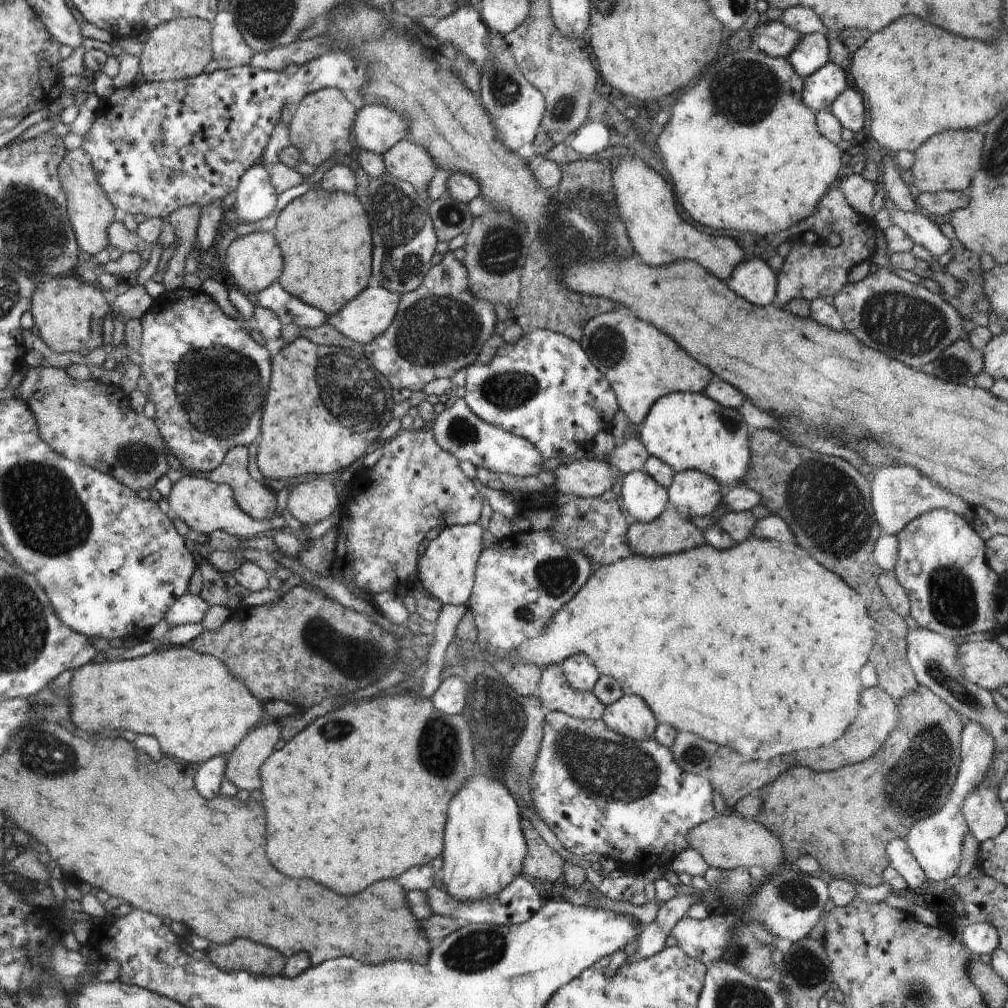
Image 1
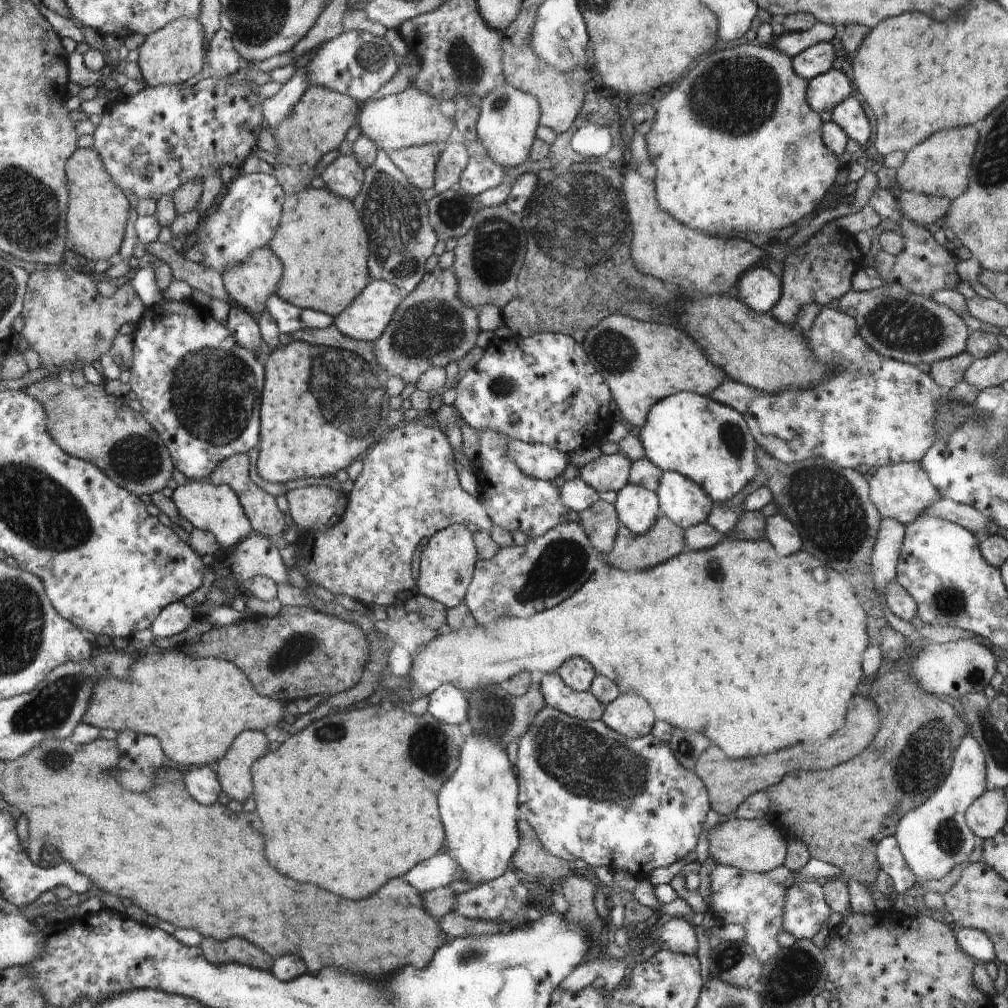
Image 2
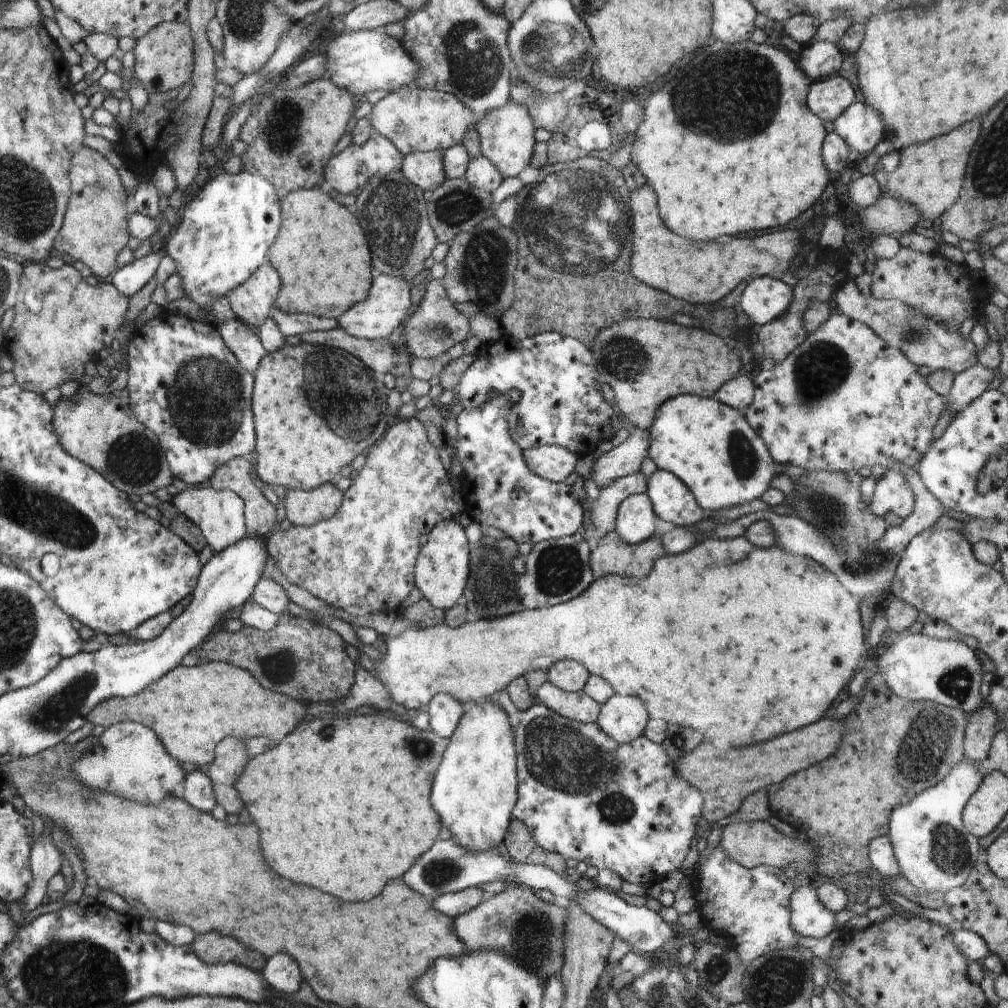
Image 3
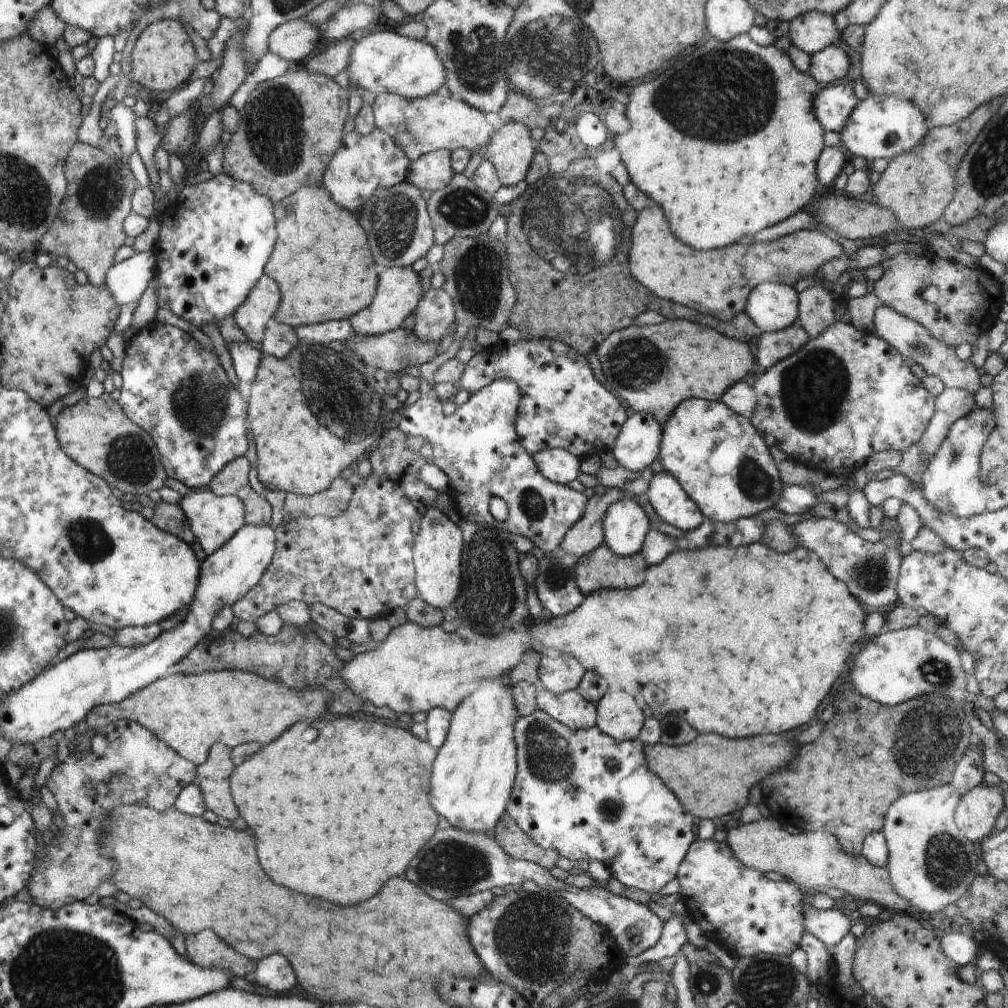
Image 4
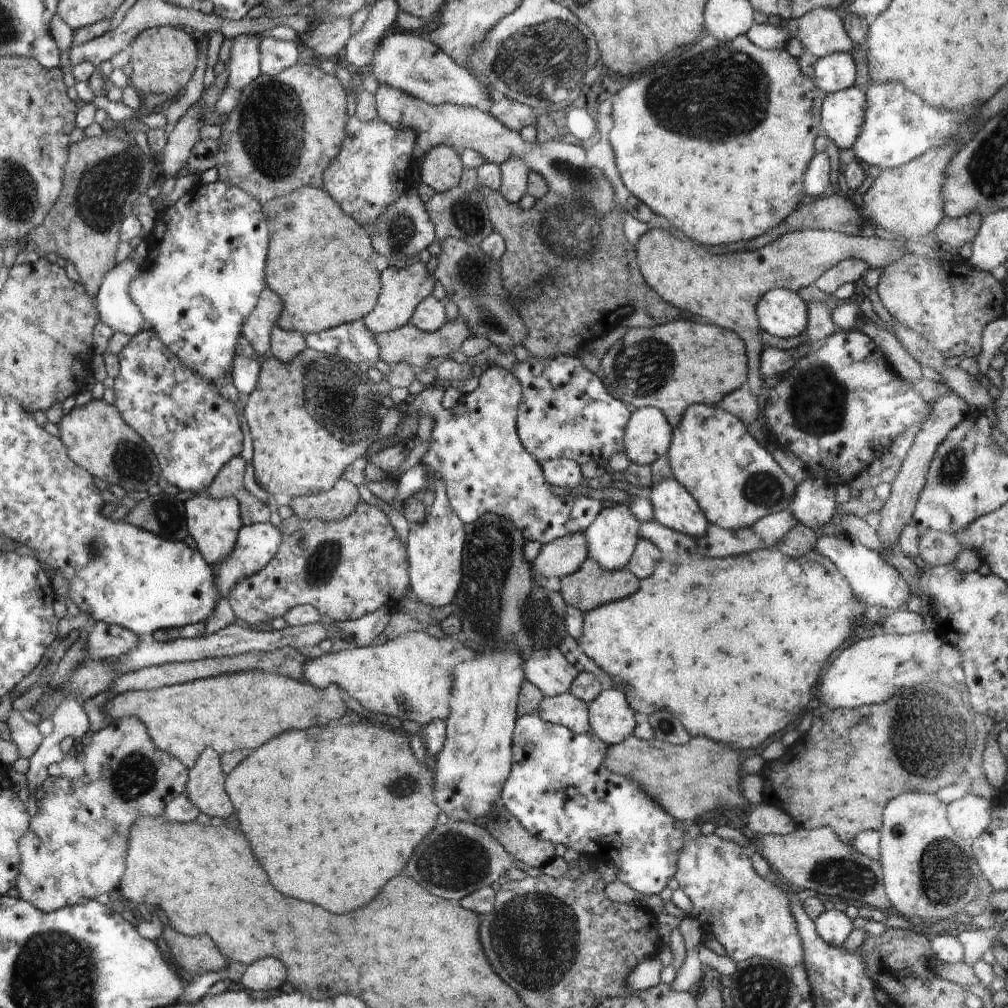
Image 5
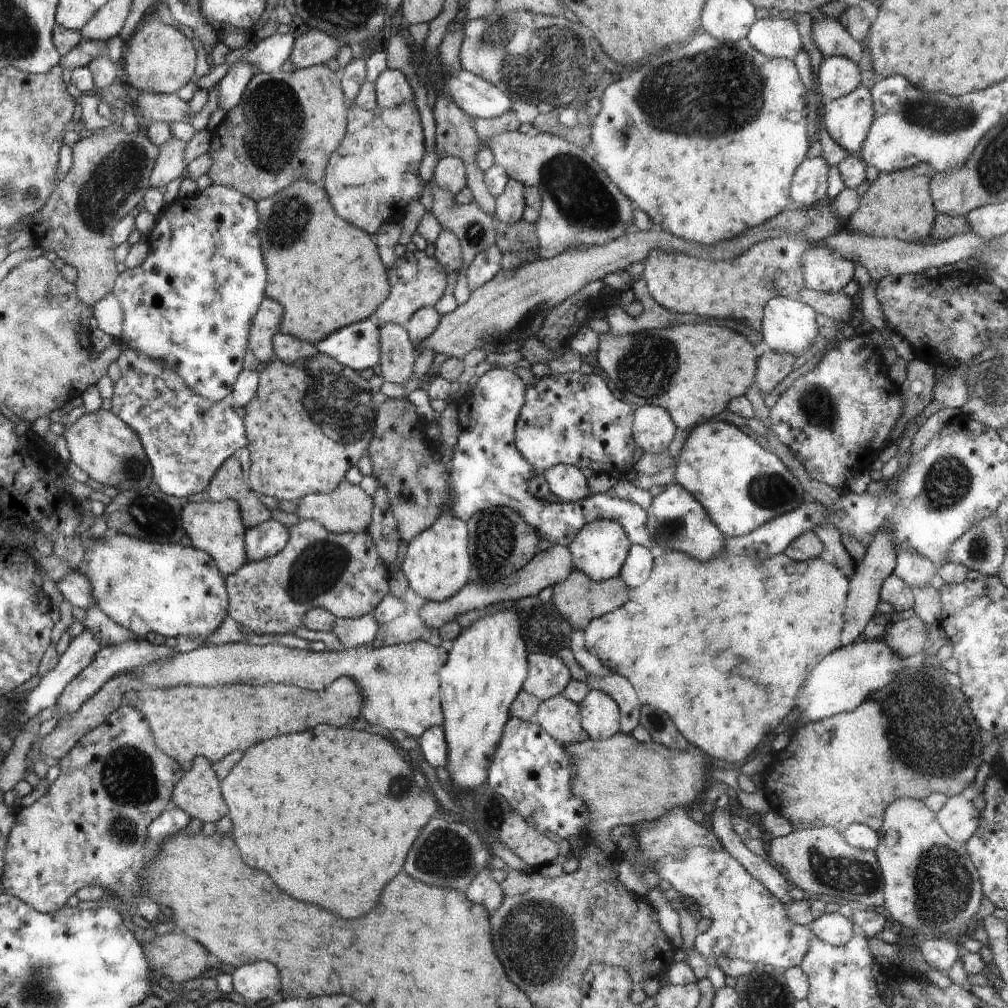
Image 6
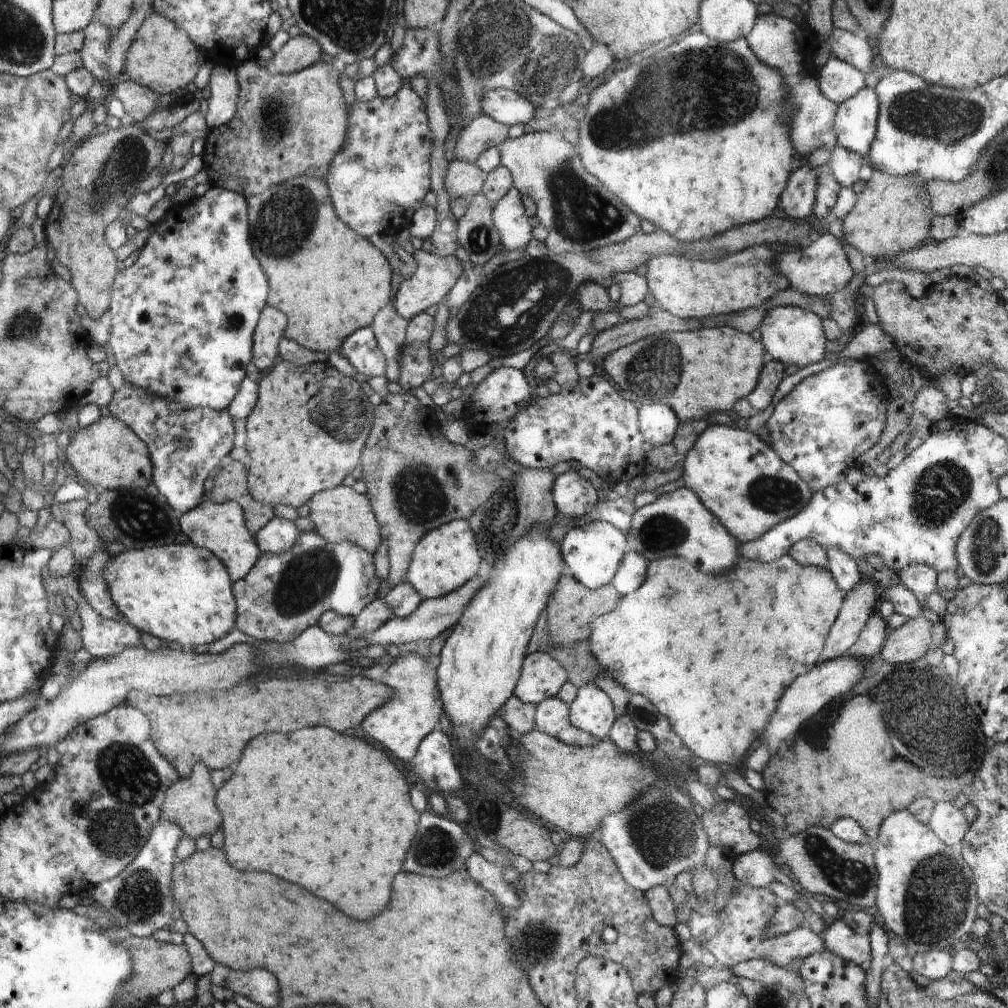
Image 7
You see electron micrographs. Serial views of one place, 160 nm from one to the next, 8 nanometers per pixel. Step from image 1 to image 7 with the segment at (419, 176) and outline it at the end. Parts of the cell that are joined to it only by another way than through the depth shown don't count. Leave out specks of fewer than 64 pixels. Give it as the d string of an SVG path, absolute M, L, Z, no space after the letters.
M453 159L449 161L444 186L451 200L471 198L481 192L484 179L485 174L476 163Z

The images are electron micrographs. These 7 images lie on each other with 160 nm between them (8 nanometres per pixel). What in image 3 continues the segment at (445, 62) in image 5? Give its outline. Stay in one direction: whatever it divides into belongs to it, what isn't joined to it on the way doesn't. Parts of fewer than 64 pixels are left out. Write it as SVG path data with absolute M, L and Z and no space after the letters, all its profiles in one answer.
M381 28L361 31L343 31L328 42L326 78L336 86L364 95L372 90L396 90L415 82L419 64L406 52L400 40L390 37Z

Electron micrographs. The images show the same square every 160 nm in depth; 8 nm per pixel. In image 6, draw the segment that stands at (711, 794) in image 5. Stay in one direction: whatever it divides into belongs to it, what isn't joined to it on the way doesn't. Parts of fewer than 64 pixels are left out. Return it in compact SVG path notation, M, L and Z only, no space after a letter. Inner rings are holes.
M616 733L606 740L567 743L577 774L573 791L582 797L594 816L583 831L583 838L605 840L617 826L642 826L656 821L672 809L691 810L698 796L703 796L706 778L706 756L700 752L668 750L652 740L638 742L632 734ZM588 832L588 836L584 836ZM592 832L592 834L590 834Z

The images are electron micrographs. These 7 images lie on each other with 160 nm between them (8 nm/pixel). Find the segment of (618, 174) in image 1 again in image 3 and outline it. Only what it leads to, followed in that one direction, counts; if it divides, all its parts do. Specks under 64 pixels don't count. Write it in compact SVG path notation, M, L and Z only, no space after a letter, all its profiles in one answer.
M645 183L643 186L635 188L630 192L632 224L633 224L633 247L631 254L632 274L648 286L654 286L658 290L670 292L676 298L682 298L690 304L714 304L716 300L724 298L728 292L732 292L743 280L750 281L750 278L761 277L762 275L774 276L780 279L788 271L789 262L798 252L799 239L802 235L798 231L775 231L766 236L756 236L756 238L726 238L728 242L694 242L694 240L684 240L672 230L664 226L664 222L658 216L656 208L656 196L654 190Z

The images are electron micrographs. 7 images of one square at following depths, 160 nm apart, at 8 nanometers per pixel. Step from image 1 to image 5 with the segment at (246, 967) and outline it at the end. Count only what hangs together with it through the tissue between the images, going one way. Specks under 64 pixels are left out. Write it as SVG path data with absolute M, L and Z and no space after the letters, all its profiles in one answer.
M167 926L163 930L162 938L170 947L173 960L190 976L198 978L200 974L212 971L224 973L224 968L228 966L228 960L218 952L208 936L192 938L174 932L172 927Z

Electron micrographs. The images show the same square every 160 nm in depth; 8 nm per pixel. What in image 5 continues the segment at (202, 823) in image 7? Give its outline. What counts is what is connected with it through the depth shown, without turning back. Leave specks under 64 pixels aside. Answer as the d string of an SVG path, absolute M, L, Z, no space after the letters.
M208 748L190 769L186 796L199 808L200 812L211 817L228 818L234 806L224 792L224 774L220 770L218 754Z

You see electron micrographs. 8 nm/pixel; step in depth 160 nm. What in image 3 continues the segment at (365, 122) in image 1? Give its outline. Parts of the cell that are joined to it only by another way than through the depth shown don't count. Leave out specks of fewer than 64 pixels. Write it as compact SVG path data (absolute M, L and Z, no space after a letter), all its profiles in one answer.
M415 83L400 87L369 108L368 117L374 132L388 138L395 143L398 149L404 154L416 151L442 151L450 149L464 138L464 134L470 126L478 122L480 116L476 116L469 107L456 98L456 95L448 94L439 90L430 90L417 87Z

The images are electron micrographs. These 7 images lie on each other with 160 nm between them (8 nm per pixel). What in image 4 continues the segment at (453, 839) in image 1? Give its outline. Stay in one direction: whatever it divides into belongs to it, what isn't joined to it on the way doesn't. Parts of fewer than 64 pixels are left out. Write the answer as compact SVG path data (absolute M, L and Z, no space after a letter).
M493 680L491 683L486 683L483 687L479 688L464 700L456 710L452 711L450 734L448 734L447 740L439 748L439 754L435 760L435 768L432 769L432 806L436 806L436 810L440 810L440 816L444 816L448 820L450 826L462 829L465 831L472 831L475 833L492 833L498 820L506 814L507 802L511 798L513 792L513 786L515 784L516 774L516 745L514 744L515 730L514 722L518 720L518 713L516 712L517 706L514 706L514 699L512 698L510 687L506 688L500 681Z

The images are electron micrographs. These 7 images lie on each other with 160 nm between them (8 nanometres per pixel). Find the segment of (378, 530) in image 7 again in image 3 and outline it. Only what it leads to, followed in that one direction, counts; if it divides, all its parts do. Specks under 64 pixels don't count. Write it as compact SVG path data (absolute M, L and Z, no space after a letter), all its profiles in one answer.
M324 483L312 490L288 489L283 504L286 508L288 520L299 527L311 527L318 521L334 517L342 508L343 492L333 484Z

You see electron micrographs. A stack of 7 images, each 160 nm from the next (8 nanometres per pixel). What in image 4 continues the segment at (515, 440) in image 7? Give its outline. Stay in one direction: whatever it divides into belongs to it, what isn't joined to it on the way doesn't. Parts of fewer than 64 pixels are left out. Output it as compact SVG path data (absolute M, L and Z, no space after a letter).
M520 338L515 344L508 345L506 350L496 346L495 349L488 347L475 352L465 364L458 385L474 394L497 378L512 379L518 383L520 390L524 390L515 431L529 455L560 447L580 458L586 459L593 454L601 456L612 450L628 418L626 405L596 380L586 356L558 339Z

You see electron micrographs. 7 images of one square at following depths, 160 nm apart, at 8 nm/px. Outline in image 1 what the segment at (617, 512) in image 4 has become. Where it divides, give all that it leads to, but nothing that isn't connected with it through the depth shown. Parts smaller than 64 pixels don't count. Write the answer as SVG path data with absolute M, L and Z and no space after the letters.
M630 471L622 476L620 503L631 520L656 520L669 502L667 489L660 486L646 471Z

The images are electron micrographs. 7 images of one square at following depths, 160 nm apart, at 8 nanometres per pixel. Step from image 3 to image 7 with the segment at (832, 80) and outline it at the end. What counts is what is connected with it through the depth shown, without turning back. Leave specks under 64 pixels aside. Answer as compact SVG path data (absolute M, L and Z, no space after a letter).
M866 86L837 105L833 120L837 144L864 156L876 134L879 106L875 90Z

